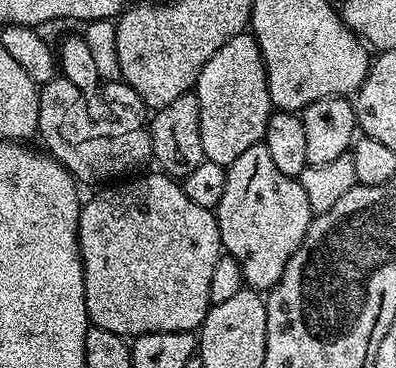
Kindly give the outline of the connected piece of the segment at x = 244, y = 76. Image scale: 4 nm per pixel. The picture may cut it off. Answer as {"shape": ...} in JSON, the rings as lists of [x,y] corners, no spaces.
{"shape":[[[253,35],[233,36],[204,62],[204,70],[198,75],[196,95],[200,106],[200,142],[206,159],[229,166],[248,150],[248,146],[263,143],[272,105],[266,64]]]}

